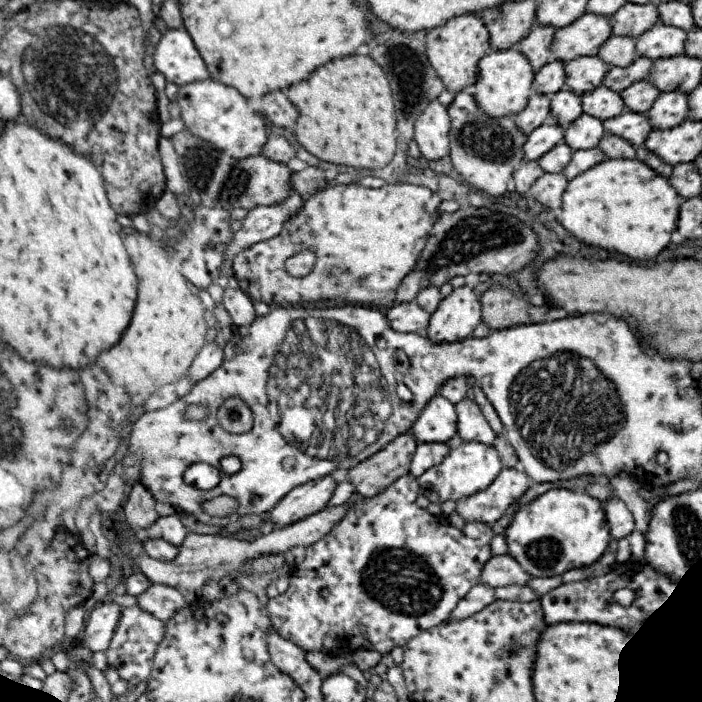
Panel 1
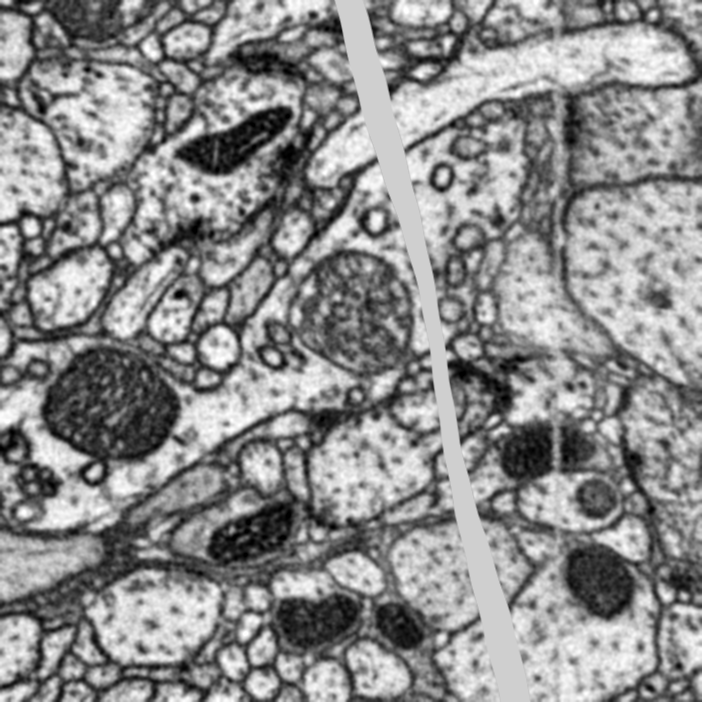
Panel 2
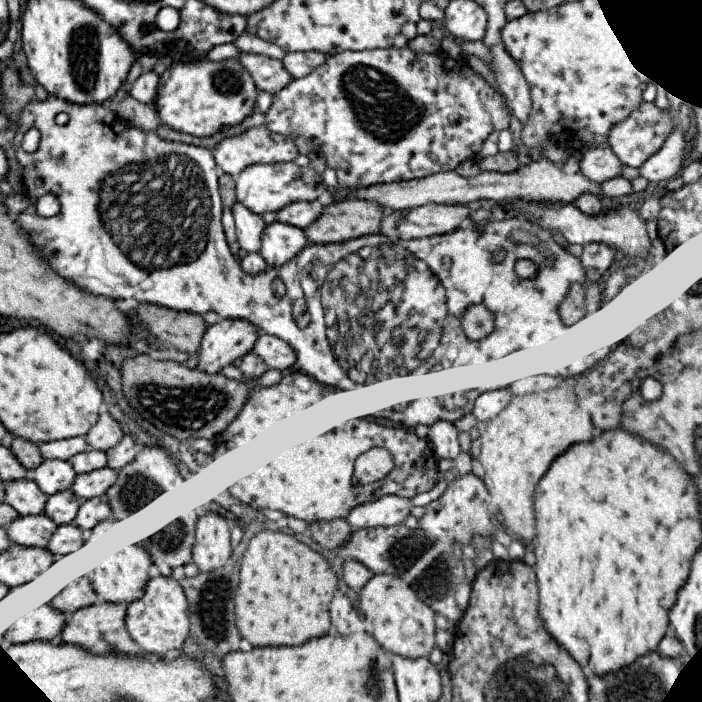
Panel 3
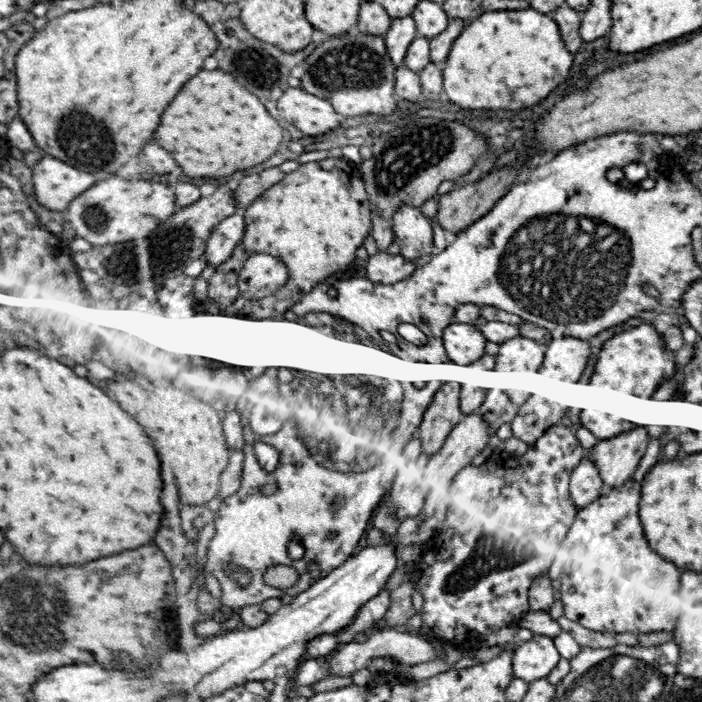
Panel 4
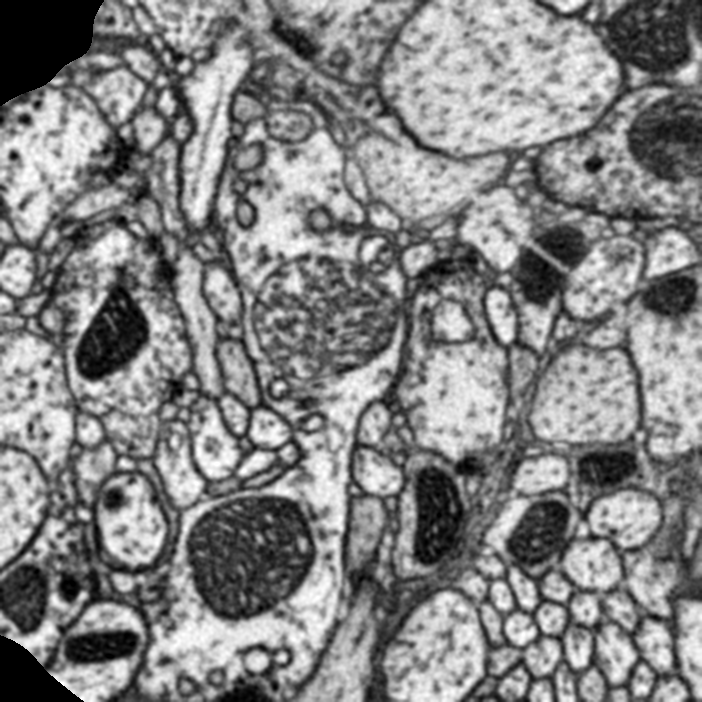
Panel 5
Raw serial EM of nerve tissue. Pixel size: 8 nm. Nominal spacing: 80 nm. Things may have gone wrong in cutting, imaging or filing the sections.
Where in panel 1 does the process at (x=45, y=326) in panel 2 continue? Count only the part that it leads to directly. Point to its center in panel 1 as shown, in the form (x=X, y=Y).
(x=558, y=531)

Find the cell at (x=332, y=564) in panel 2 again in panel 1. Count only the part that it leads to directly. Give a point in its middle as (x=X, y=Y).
(x=432, y=130)

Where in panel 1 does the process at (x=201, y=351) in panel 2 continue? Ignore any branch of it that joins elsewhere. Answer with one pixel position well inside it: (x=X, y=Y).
(x=436, y=422)

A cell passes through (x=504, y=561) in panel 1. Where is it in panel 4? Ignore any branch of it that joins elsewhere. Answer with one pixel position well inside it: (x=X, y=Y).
(x=618, y=457)

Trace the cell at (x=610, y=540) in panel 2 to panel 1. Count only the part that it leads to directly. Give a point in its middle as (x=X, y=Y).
(x=174, y=55)

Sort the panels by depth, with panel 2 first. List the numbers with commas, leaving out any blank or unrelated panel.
2, 4, 5, 3, 1

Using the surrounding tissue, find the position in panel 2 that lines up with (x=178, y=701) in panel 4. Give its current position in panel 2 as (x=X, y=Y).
(x=571, y=36)

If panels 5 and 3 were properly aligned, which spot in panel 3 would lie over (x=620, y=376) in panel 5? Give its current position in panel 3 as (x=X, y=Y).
(x=301, y=628)

